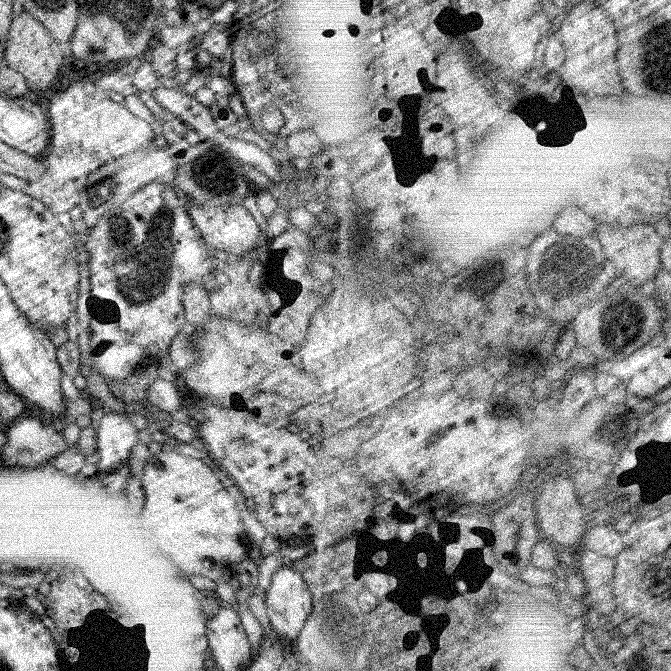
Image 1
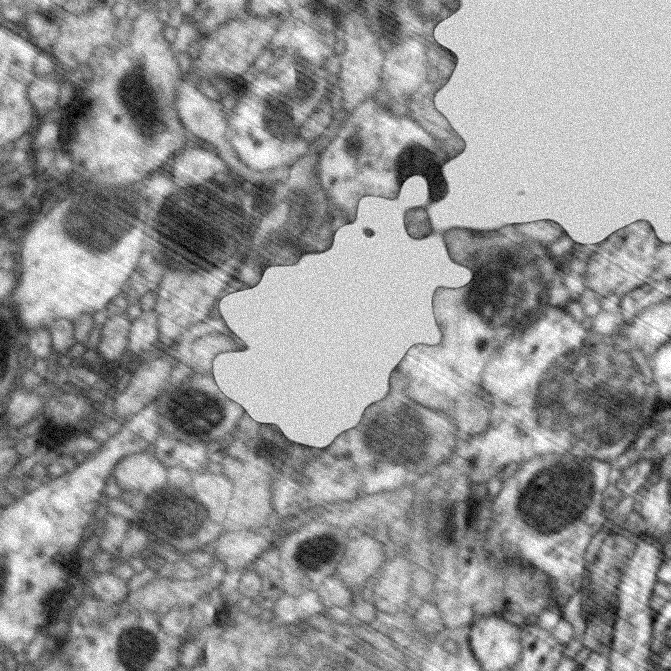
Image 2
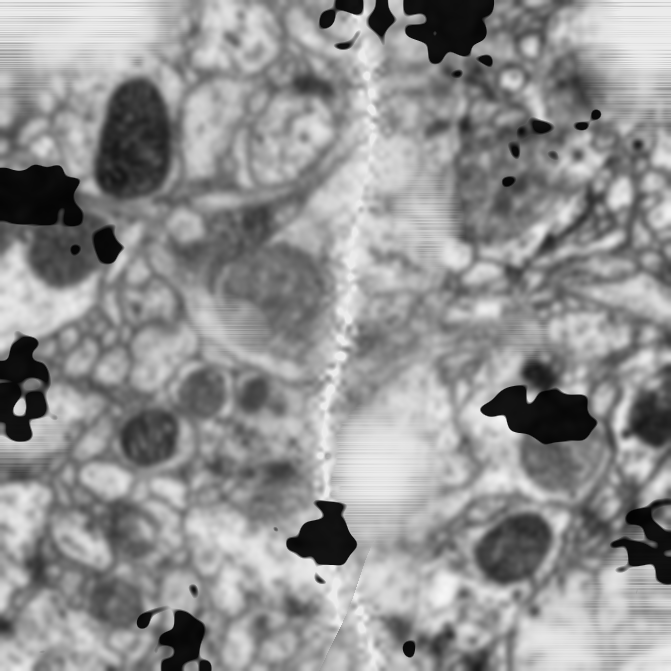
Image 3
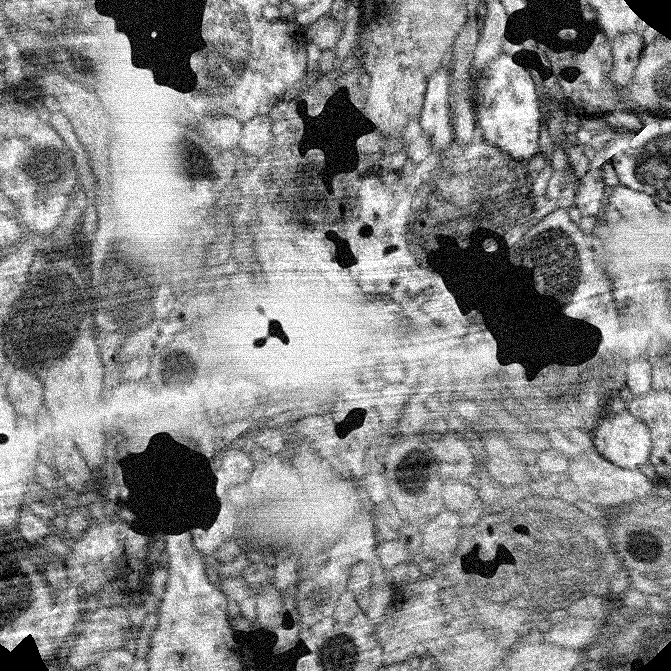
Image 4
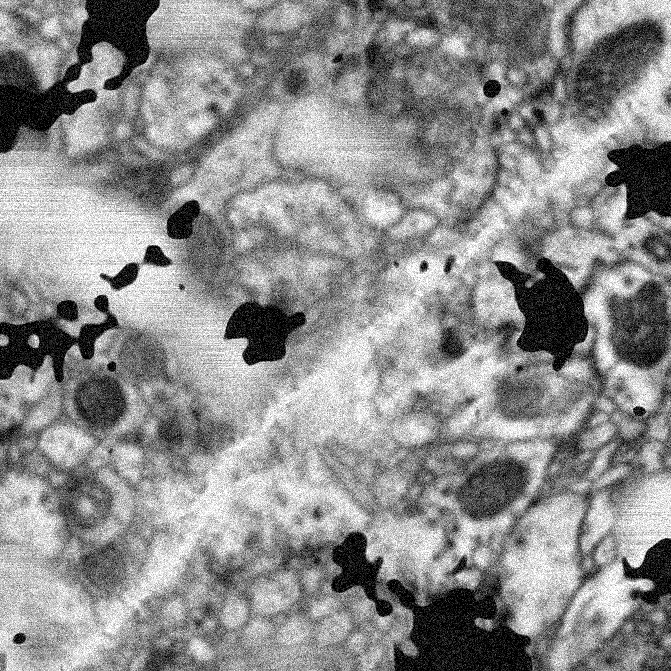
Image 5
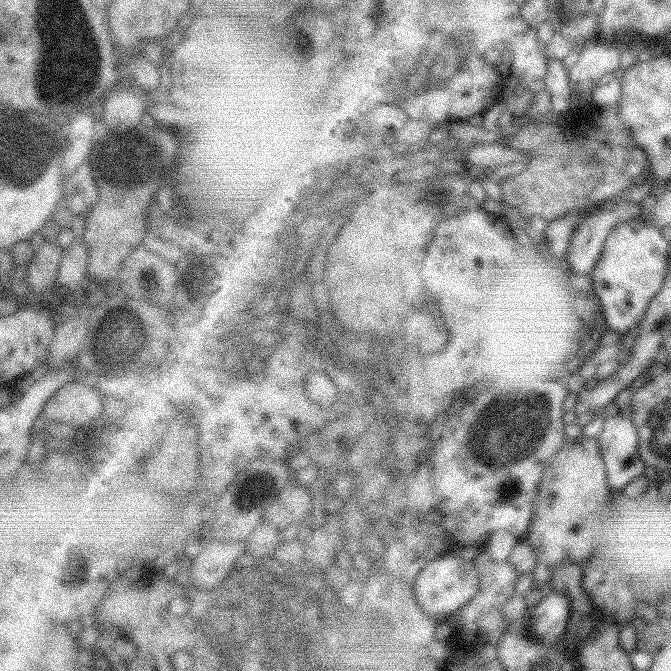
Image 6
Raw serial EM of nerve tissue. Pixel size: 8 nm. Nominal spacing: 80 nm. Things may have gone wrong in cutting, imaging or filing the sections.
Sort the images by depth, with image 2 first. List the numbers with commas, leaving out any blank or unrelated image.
2, 4, 6, 3, 5, 1

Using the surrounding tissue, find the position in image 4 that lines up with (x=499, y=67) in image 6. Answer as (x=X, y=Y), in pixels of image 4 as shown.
(x=284, y=17)

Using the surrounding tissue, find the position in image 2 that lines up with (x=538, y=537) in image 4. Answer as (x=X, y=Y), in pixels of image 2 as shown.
(x=355, y=667)

